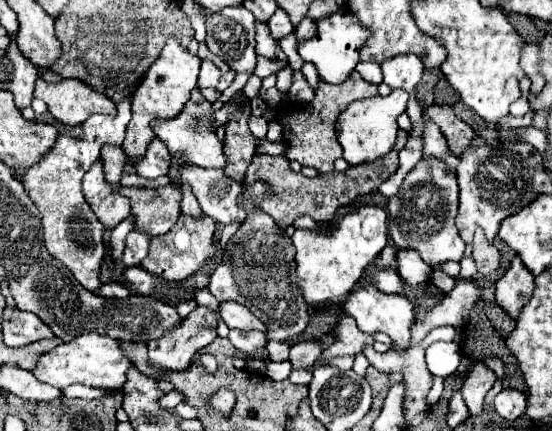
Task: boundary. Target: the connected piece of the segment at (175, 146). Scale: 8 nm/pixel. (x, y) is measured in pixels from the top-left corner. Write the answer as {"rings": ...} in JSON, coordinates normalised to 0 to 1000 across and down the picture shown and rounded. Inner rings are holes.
{"rings":[[[353,204],[346,213],[342,237],[335,241],[332,260],[313,274],[313,278],[284,278],[277,283],[277,302],[281,311],[303,334],[310,357],[332,357],[346,371],[346,381],[353,385],[368,385],[368,390],[404,390],[408,385],[408,362],[404,362],[404,329],[393,320],[393,311],[382,302],[386,288],[386,255],[382,255],[382,237],[375,237],[368,227],[368,218],[361,213],[361,204]]]}

